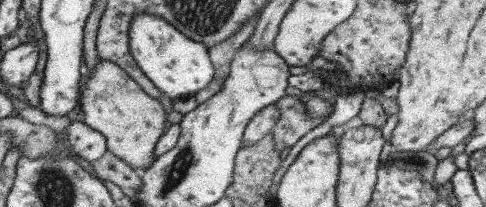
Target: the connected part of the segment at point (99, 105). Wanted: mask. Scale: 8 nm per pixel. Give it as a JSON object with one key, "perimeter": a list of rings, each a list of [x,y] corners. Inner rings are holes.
{"perimeter":[[[100,60],[84,82],[80,106],[84,124],[106,138],[107,149],[142,173],[155,163],[154,148],[168,124],[158,99],[150,97],[119,65]]]}

